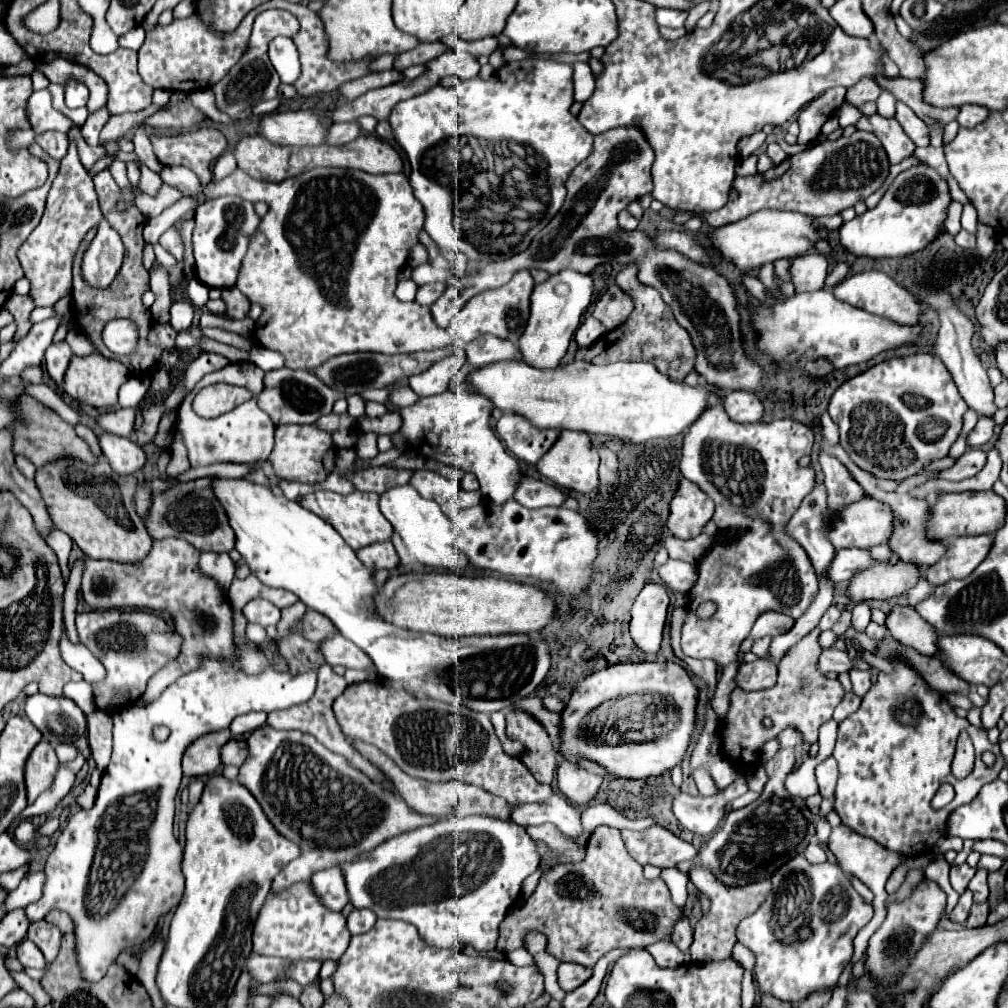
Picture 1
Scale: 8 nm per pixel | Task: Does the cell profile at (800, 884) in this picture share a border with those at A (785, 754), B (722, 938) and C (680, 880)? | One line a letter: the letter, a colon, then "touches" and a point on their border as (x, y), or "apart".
A: touches (776, 868)
B: touches (754, 910)
C: apart

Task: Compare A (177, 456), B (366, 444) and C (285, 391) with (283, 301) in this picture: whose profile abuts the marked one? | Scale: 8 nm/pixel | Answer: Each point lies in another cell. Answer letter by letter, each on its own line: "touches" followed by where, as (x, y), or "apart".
A: apart
B: apart
C: touches (299, 369)

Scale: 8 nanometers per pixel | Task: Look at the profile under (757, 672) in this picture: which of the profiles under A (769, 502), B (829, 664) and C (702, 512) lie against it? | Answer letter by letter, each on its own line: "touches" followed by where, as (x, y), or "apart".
A: touches (735, 679)
B: apart
C: apart

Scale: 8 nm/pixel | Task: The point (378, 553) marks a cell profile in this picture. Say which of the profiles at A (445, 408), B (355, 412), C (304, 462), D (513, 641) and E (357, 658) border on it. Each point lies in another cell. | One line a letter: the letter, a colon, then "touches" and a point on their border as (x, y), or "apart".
A: apart
B: apart
C: apart
D: touches (362, 561)
E: apart

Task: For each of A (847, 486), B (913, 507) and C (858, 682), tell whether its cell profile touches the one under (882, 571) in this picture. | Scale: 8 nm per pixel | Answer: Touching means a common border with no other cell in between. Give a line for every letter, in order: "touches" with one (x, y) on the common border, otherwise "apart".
A: apart
B: touches (912, 561)
C: apart

